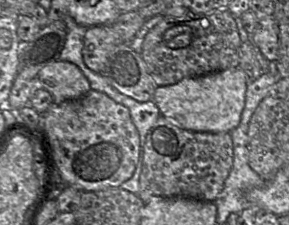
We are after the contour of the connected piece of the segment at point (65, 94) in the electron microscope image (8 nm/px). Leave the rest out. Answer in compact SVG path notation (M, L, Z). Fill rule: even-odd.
M58 60L43 67L38 73L41 88L48 91L54 103L74 100L87 94L90 83L73 63Z

